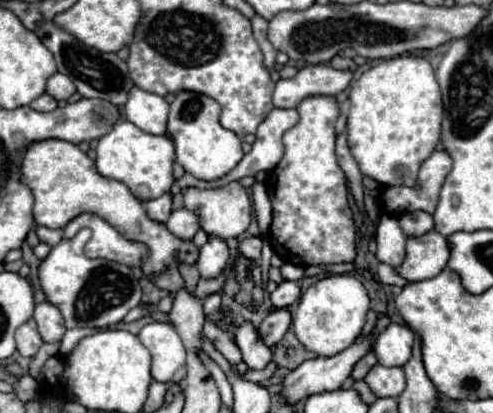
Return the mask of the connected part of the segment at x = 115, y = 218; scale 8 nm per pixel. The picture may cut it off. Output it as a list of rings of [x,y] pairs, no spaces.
[[[48,138],[40,142],[32,142],[24,156],[22,156],[22,168],[20,168],[20,182],[26,184],[36,202],[36,224],[46,228],[64,228],[72,218],[80,216],[82,212],[92,212],[104,218],[108,224],[112,224],[118,232],[122,232],[130,240],[144,242],[150,248],[150,256],[144,262],[142,270],[146,274],[158,274],[154,278],[154,284],[158,288],[164,288],[168,292],[176,292],[182,288],[182,276],[178,274],[178,262],[176,252],[180,254],[178,260],[184,262],[196,262],[198,260],[198,248],[192,244],[192,240],[180,240],[168,232],[164,224],[150,222],[146,218],[146,212],[142,210],[142,202],[138,202],[126,184],[118,180],[102,178],[96,172],[94,162],[72,142]]]

